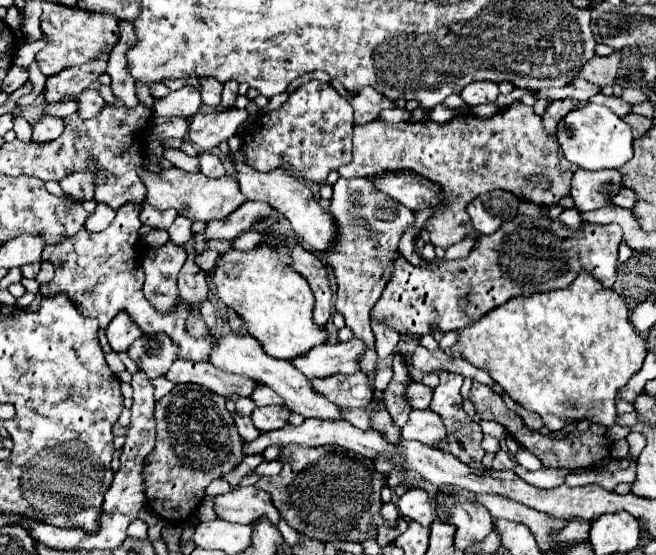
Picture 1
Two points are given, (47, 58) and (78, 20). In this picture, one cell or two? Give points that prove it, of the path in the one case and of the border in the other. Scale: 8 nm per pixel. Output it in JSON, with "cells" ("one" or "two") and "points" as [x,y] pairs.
{"cells":"one","points":[[64,42]]}

